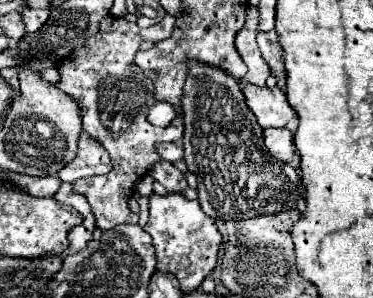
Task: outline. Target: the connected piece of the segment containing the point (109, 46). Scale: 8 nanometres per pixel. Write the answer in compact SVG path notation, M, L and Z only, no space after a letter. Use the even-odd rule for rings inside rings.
M108 16L102 20L96 36L86 40L82 48L76 48L70 52L70 56L66 56L66 60L62 60L62 64L58 64L60 82L56 86L78 104L84 130L106 148L112 160L112 170L108 174L72 182L72 190L82 194L92 206L98 230L110 230L118 224L138 222L138 214L132 214L128 208L134 184L150 170L150 164L160 160L156 152L158 142L182 140L184 124L180 116L176 116L164 128L148 124L148 108L154 104L150 88L154 88L154 84L150 84L150 78L134 74L130 66L134 54L138 52L138 42L164 40L172 30L174 18L170 16L150 28L138 28L138 24L126 22L124 18Z

